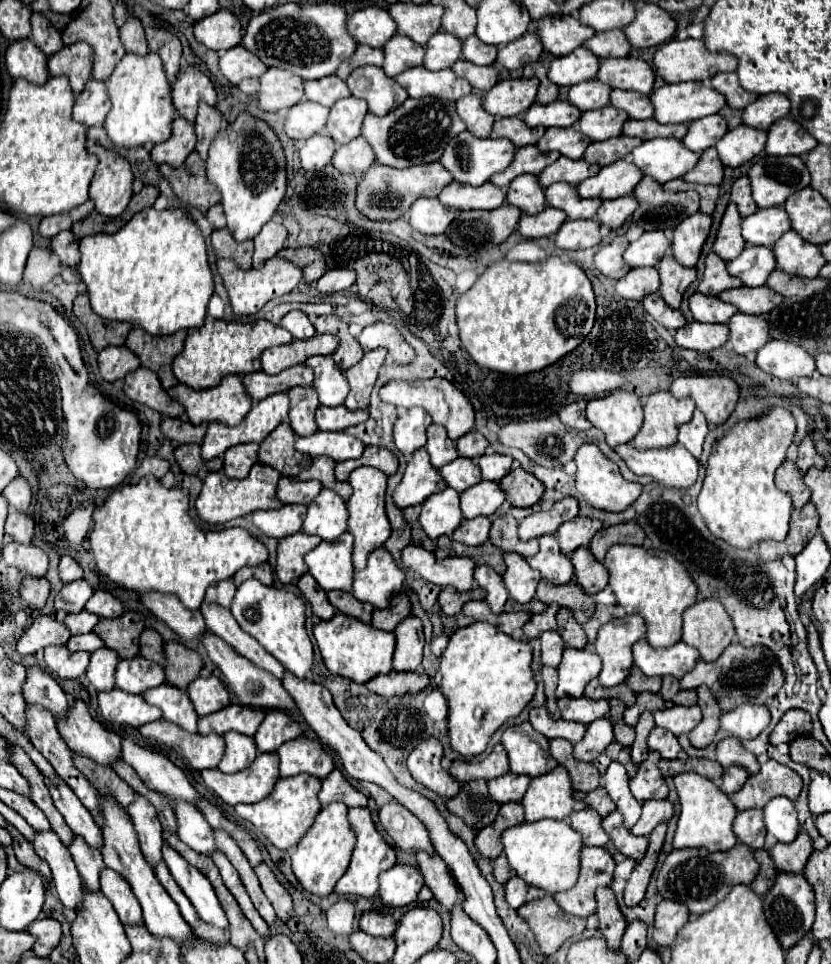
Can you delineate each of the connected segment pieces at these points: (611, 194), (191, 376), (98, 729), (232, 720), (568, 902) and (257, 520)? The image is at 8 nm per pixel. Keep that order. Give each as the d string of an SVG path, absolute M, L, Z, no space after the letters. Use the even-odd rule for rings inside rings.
M618 160L610 166L604 166L596 176L580 182L576 192L580 198L612 200L628 196L640 180L642 174L630 160Z
M206 318L200 330L188 332L182 352L172 362L172 372L178 378L178 382L188 384L194 390L212 388L228 374L252 374L256 370L262 370L260 368L262 350L272 346L284 346L290 342L292 342L292 336L284 328L270 324L266 320L240 324L240 322Z
M76 700L72 706L72 714L68 714L68 722L58 726L60 734L72 748L96 764L112 766L122 758L122 738L110 730L106 730L100 722L96 722L86 704Z
M230 704L228 708L222 708L220 712L212 712L208 716L202 716L198 720L198 734L226 734L230 730L254 736L258 726L262 724L266 712L264 710L252 710L240 704Z
M582 848L580 874L576 884L566 892L554 894L554 900L562 906L562 910L578 918L588 918L596 912L596 888L610 886L612 872L614 860L606 848Z
M288 504L280 510L258 510L252 514L254 526L268 538L286 538L300 530L306 506Z

